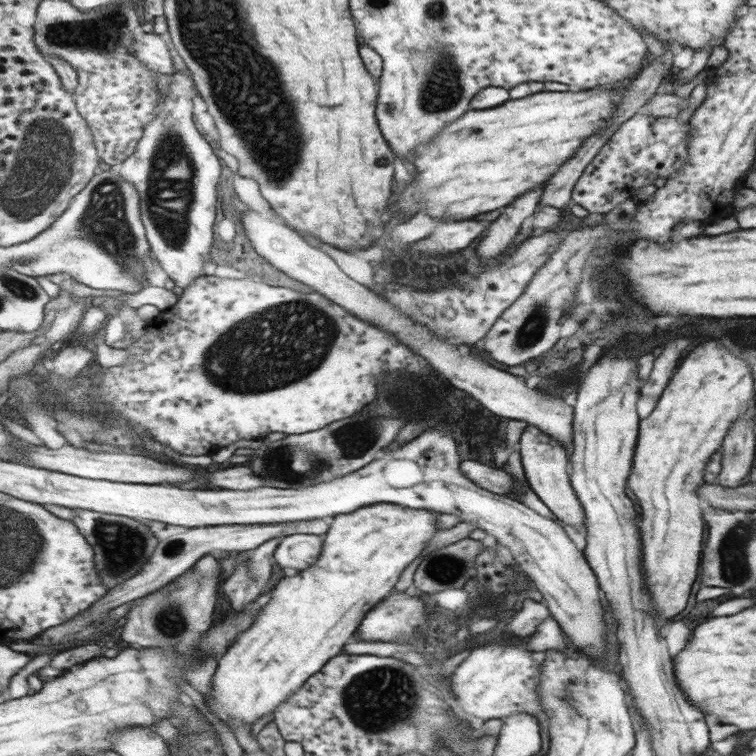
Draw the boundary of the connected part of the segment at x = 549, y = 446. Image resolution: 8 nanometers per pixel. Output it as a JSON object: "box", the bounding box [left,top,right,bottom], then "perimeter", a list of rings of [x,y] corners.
{"box":[522,425,584,530],"perimeter":[[[528,425],[522,432],[522,464],[525,470],[527,482],[531,489],[540,497],[554,514],[556,520],[562,520],[564,524],[573,526],[576,530],[584,524],[584,509],[578,500],[577,494],[571,485],[570,475],[566,472],[569,453],[555,438],[542,432],[539,428]]]}

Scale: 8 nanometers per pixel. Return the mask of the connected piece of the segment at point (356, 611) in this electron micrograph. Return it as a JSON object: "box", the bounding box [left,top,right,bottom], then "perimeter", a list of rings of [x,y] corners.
{"box":[206,504,438,734],"perimeter":[[[396,504],[366,506],[364,510],[356,509],[354,513],[338,514],[329,528],[324,534],[326,542],[318,562],[294,578],[284,578],[272,594],[274,600],[264,608],[260,622],[256,622],[256,626],[248,630],[248,634],[242,635],[220,658],[214,692],[209,700],[206,698],[206,703],[235,734],[234,728],[239,724],[253,725],[268,714],[275,713],[289,698],[304,689],[312,674],[322,670],[330,658],[340,654],[342,646],[360,626],[364,614],[388,596],[400,574],[420,556],[424,544],[438,532],[434,512],[410,510]]]}

